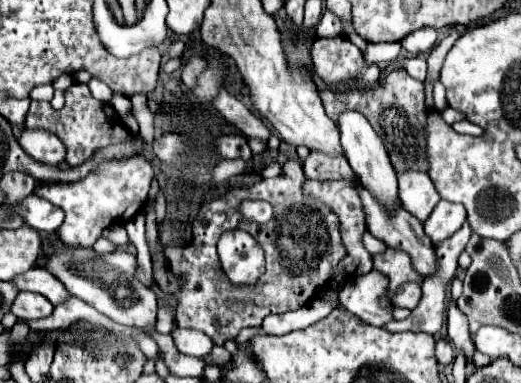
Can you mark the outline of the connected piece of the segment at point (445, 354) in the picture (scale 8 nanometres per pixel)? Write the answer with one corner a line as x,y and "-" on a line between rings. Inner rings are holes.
441,339
441,341
437,341
437,361
441,363
441,365
449,365
449,363
453,363
453,345
449,343
449,341
445,341
445,339

